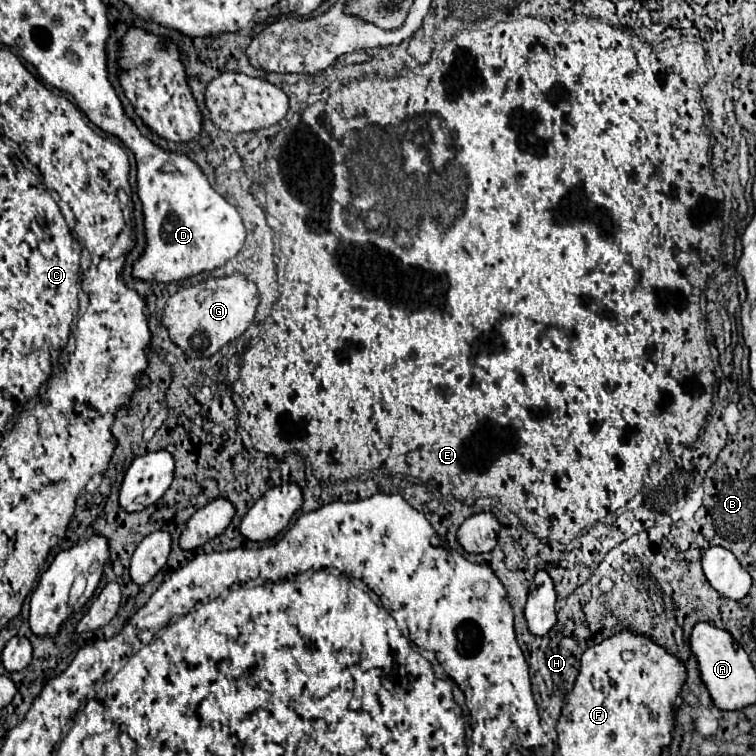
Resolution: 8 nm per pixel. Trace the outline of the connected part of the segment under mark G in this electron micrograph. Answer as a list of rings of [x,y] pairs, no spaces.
[[[243,273],[225,277],[211,277],[197,285],[183,285],[167,299],[163,311],[163,325],[171,339],[187,357],[211,357],[223,345],[237,339],[255,319],[259,305],[257,285],[247,281]]]

